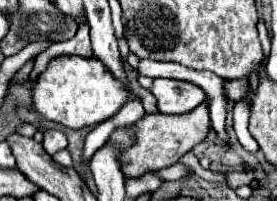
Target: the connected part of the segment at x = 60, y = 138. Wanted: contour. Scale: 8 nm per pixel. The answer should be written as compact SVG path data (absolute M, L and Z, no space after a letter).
M46 130L44 132L44 142L42 142L44 150L52 156L54 152L66 148L66 136L62 130Z

